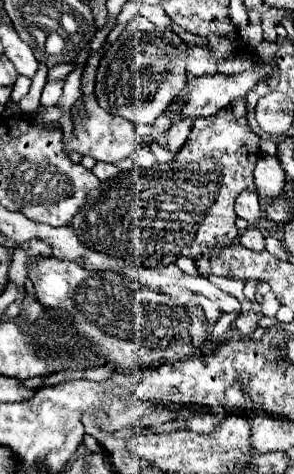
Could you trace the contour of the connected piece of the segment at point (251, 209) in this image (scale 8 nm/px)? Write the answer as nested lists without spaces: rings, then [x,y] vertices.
[[[241,191],[239,197],[237,197],[237,203],[235,203],[235,213],[241,219],[249,221],[249,223],[257,221],[259,213],[261,213],[261,209],[259,209],[259,197],[255,193],[251,193],[251,191]]]

